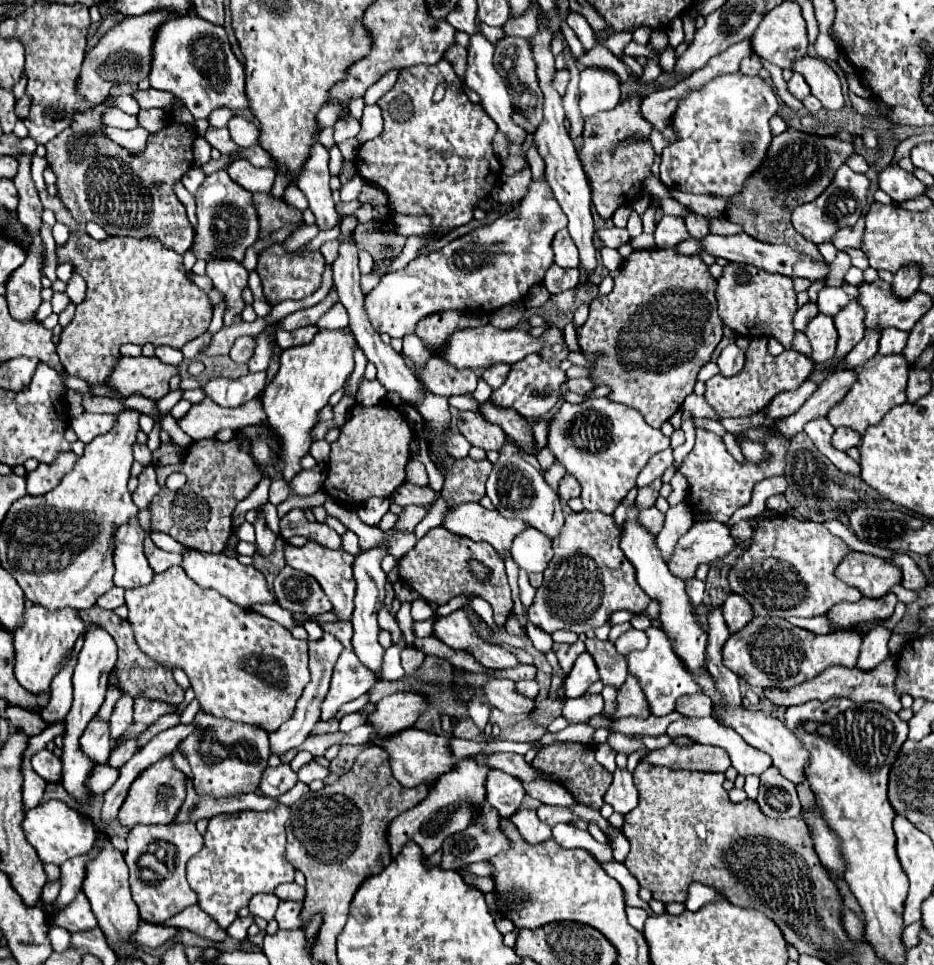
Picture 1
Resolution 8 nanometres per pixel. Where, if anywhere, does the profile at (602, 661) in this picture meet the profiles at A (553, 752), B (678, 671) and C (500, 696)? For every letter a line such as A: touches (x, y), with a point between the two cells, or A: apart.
A: apart
B: touches (626, 666)
C: apart

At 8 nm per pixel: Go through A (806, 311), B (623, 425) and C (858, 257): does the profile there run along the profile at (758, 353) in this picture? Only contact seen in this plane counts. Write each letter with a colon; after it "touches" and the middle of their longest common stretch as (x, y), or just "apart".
A: apart
B: apart
C: apart

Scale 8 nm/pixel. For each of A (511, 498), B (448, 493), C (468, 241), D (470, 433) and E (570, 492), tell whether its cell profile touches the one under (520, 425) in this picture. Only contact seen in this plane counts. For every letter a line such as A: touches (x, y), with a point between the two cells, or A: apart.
A: touches (514, 442)
B: apart
C: apart
D: touches (494, 423)
E: apart

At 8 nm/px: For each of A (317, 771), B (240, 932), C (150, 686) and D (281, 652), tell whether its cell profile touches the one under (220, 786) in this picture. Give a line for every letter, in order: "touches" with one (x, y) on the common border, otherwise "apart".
A: apart
B: apart
C: apart
D: touches (234, 720)

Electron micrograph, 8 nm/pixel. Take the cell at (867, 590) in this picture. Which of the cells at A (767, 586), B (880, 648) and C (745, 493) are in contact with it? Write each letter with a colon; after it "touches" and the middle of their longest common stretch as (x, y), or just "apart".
A: touches (843, 581)
B: apart
C: apart

